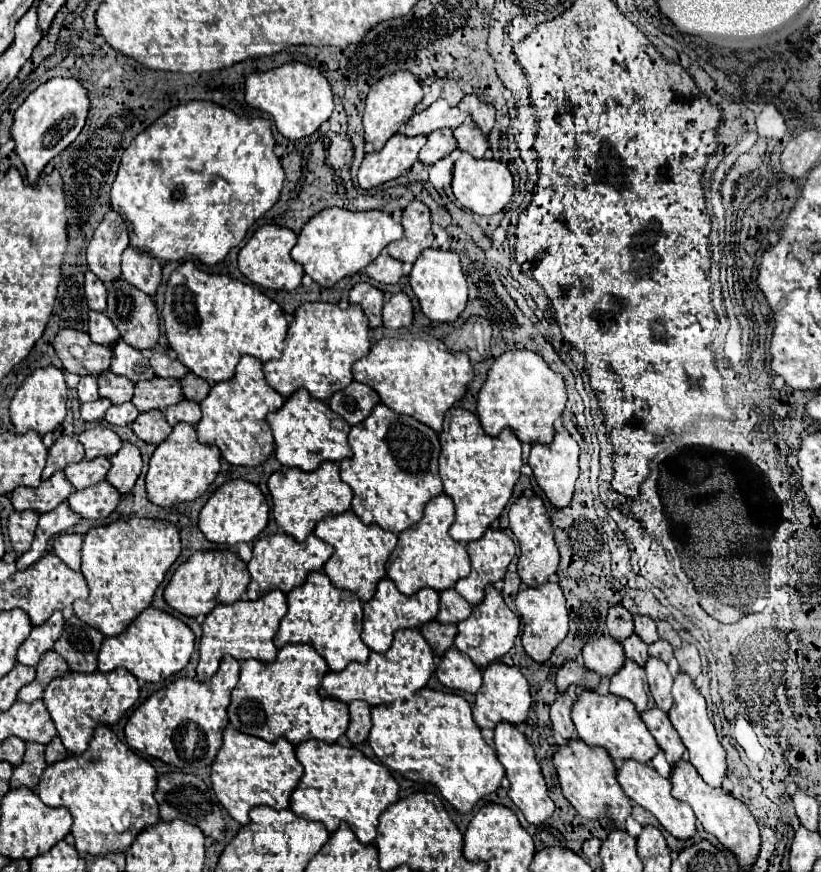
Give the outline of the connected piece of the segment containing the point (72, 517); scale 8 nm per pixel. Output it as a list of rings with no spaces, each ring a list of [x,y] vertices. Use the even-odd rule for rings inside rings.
[[[63,502],[59,504],[53,512],[41,514],[39,518],[39,526],[35,532],[35,540],[33,546],[29,548],[29,552],[25,552],[19,560],[17,560],[17,568],[25,570],[29,568],[33,562],[37,562],[39,558],[43,558],[45,548],[49,544],[49,540],[53,540],[55,536],[67,532],[71,526],[75,526],[81,520],[81,516],[77,516],[73,510],[69,510],[69,506]]]

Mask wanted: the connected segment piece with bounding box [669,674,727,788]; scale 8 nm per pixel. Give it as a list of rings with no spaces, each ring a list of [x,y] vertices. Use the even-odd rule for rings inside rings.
[[[677,674],[675,676],[675,684],[673,684],[673,708],[669,710],[669,720],[673,724],[673,728],[677,730],[677,734],[681,736],[687,752],[689,752],[689,762],[697,768],[699,776],[703,776],[703,780],[713,786],[713,788],[721,788],[723,778],[727,776],[727,762],[725,762],[725,748],[721,746],[715,726],[707,716],[705,710],[705,698],[701,696],[701,692],[695,688],[693,680],[685,674]]]

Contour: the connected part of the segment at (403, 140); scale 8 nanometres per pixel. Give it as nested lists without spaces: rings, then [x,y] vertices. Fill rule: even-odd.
[[[395,134],[393,138],[389,138],[383,150],[365,156],[359,168],[359,186],[363,190],[371,190],[403,176],[415,164],[417,154],[425,142],[425,136],[409,138],[403,134]]]

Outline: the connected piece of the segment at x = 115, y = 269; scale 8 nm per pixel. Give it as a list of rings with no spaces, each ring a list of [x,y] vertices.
[[[109,210],[101,224],[97,226],[89,248],[87,248],[87,264],[93,274],[103,284],[111,284],[121,278],[121,254],[129,246],[125,220]]]

